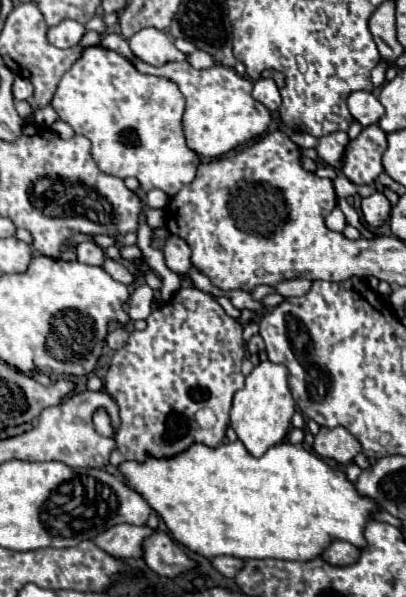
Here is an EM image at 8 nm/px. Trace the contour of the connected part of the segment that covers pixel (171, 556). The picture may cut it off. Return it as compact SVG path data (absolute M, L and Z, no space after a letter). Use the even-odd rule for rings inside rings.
M155 530L151 536L145 538L143 560L153 572L169 578L195 568L195 562L187 558L183 548L161 530Z

